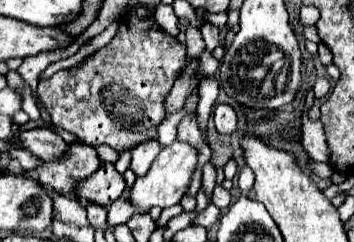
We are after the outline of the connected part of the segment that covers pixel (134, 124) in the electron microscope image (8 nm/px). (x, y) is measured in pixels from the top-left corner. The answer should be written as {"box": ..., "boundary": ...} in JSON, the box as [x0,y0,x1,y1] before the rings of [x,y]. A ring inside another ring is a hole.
{"box":[37,16,187,152],"boundary":[[[125,16],[119,24],[117,36],[105,48],[89,56],[77,70],[61,70],[51,78],[39,80],[37,96],[43,108],[47,108],[51,122],[57,128],[75,134],[87,144],[107,144],[117,152],[125,152],[147,140],[157,138],[157,128],[165,118],[163,102],[185,66],[187,66],[187,48],[179,44],[173,36],[169,36],[165,30],[161,30],[155,18]],[[77,80],[83,80],[89,86],[75,88]]]}

